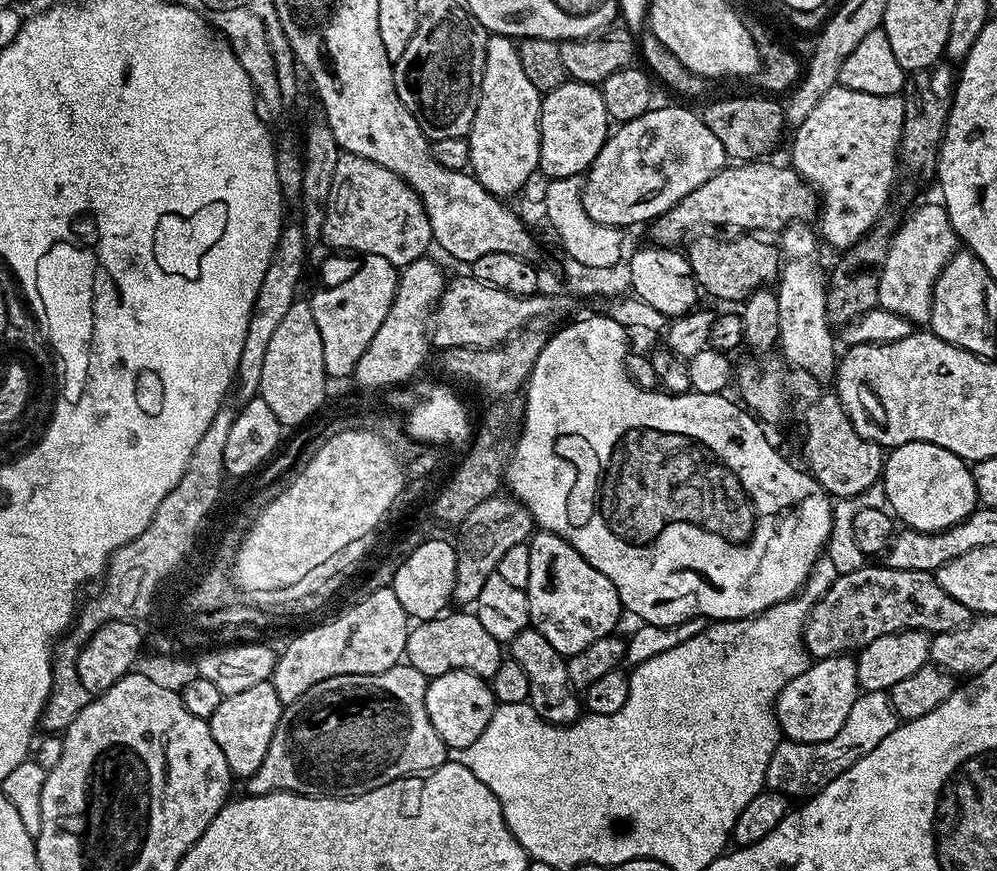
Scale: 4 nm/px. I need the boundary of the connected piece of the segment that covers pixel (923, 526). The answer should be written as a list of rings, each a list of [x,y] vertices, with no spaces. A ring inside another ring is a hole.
[[[926,442],[891,449],[884,462],[882,488],[883,484],[891,515],[913,532],[945,532],[978,507],[971,467],[958,454]]]

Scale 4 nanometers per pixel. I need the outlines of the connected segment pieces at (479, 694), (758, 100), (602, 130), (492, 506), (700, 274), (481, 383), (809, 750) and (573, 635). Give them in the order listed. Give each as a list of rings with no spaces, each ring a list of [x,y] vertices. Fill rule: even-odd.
[[[451,672],[433,676],[428,681],[426,714],[430,714],[430,722],[434,730],[438,730],[438,738],[442,738],[450,750],[459,750],[470,746],[470,742],[475,742],[478,734],[486,730],[486,722],[490,722],[496,705],[491,683],[483,676],[469,672]]]
[[[764,94],[732,96],[729,100],[716,100],[702,109],[706,126],[722,142],[725,157],[732,162],[756,162],[780,140],[786,129],[785,105],[779,99]]]
[[[568,80],[562,86],[543,93],[540,101],[540,167],[548,180],[570,178],[587,173],[588,167],[598,158],[598,150],[608,141],[610,135],[610,117],[606,110],[606,102],[602,102],[602,94],[595,84],[580,84],[576,80]]]
[[[497,494],[486,498],[482,506],[470,510],[457,532],[460,533],[454,536],[456,569],[452,599],[457,605],[472,606],[475,605],[478,594],[482,594],[486,578],[496,575],[496,567],[502,554],[506,554],[510,546],[523,544],[533,535],[534,521],[519,500],[508,494]]]
[[[736,234],[733,240],[727,240],[727,235],[700,236],[697,235],[686,255],[697,285],[704,288],[716,300],[737,300],[743,302],[751,292],[758,288],[771,285],[780,275],[782,253],[775,243],[767,244],[756,234]]]
[[[525,330],[509,336],[497,348],[445,348],[439,353],[440,368],[453,385],[469,384],[487,398],[499,398],[519,393],[528,383],[538,354],[542,354],[545,333]]]
[[[864,692],[857,696],[854,706],[850,706],[850,714],[842,730],[838,730],[834,738],[817,744],[781,739],[774,754],[770,754],[765,785],[771,791],[780,792],[789,798],[807,798],[817,790],[825,788],[834,778],[838,778],[838,774],[842,774],[851,764],[858,762],[858,758],[870,754],[870,750],[874,750],[874,746],[878,746],[878,742],[882,742],[886,734],[895,730],[897,723],[896,712],[890,706],[887,692]]]
[[[537,531],[535,535],[527,541],[530,550],[530,582],[527,586],[528,605],[530,614],[528,615],[531,627],[536,628],[558,650],[565,658],[578,654],[590,646],[590,642],[598,642],[598,638],[611,636],[617,631],[616,623],[622,617],[622,605],[618,598],[618,590],[606,578],[606,574],[598,574],[574,546],[570,546],[560,536],[553,532]]]

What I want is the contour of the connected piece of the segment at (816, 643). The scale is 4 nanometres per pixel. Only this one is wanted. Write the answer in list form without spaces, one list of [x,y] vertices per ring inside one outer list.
[[[881,566],[881,568],[856,568],[853,572],[841,571],[836,581],[822,594],[820,601],[810,610],[808,621],[804,624],[804,649],[809,657],[824,660],[827,656],[852,654],[866,647],[874,638],[882,638],[895,632],[952,632],[961,628],[972,619],[973,613],[958,598],[950,598],[946,590],[942,590],[931,572],[918,570],[898,570]]]

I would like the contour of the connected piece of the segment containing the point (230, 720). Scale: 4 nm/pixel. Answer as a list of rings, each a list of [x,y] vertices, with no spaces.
[[[271,681],[225,696],[218,710],[214,710],[207,722],[233,777],[250,777],[258,766],[262,766],[262,758],[266,758],[266,750],[270,750],[270,738],[274,738],[274,730],[278,730],[280,715],[284,710],[285,705],[281,704]]]

